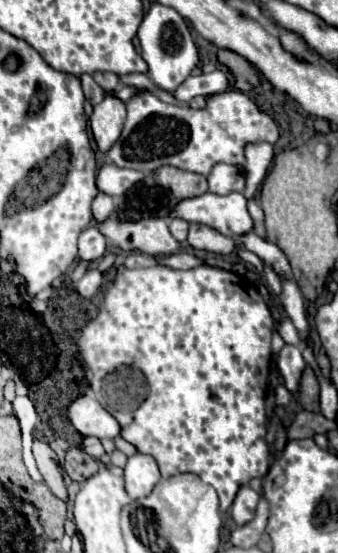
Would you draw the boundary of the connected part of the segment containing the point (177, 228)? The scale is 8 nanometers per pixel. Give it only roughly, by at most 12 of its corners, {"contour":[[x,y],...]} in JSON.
{"contour":[[170,220],[170,232],[180,244],[186,242],[188,222]]}

